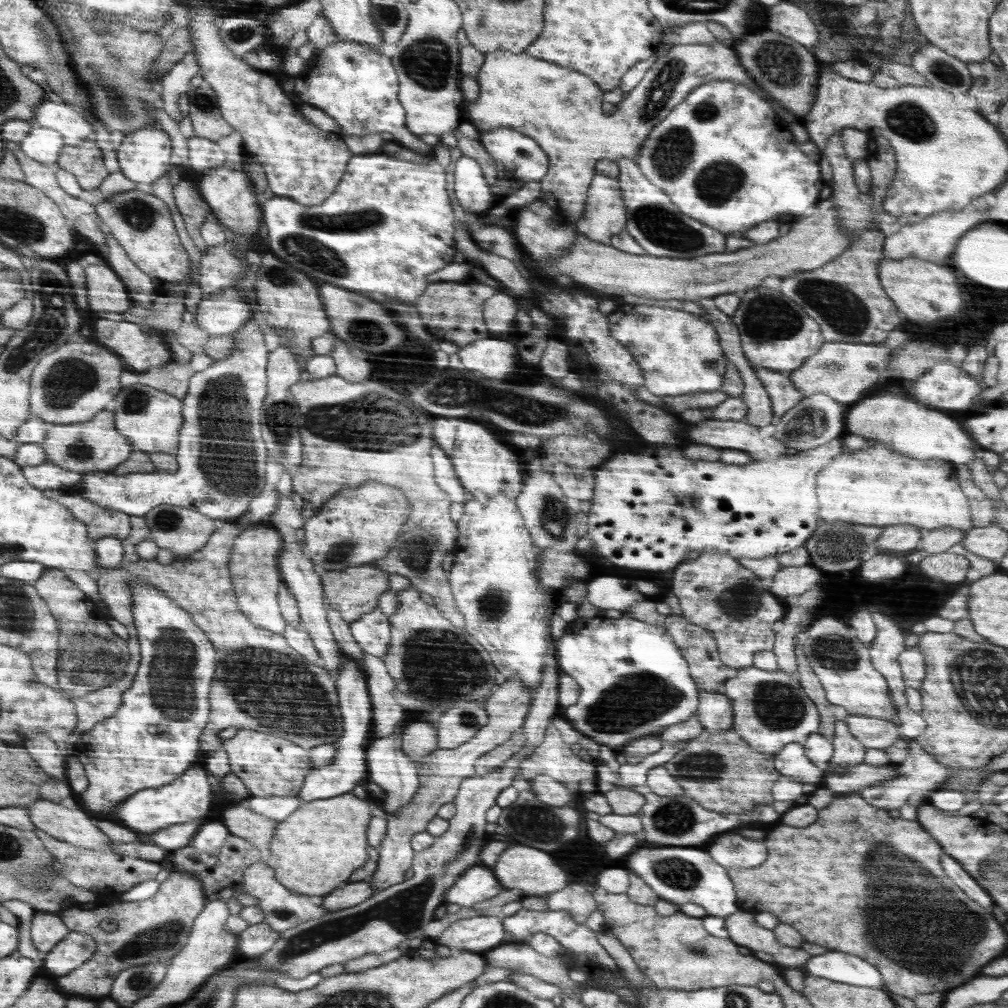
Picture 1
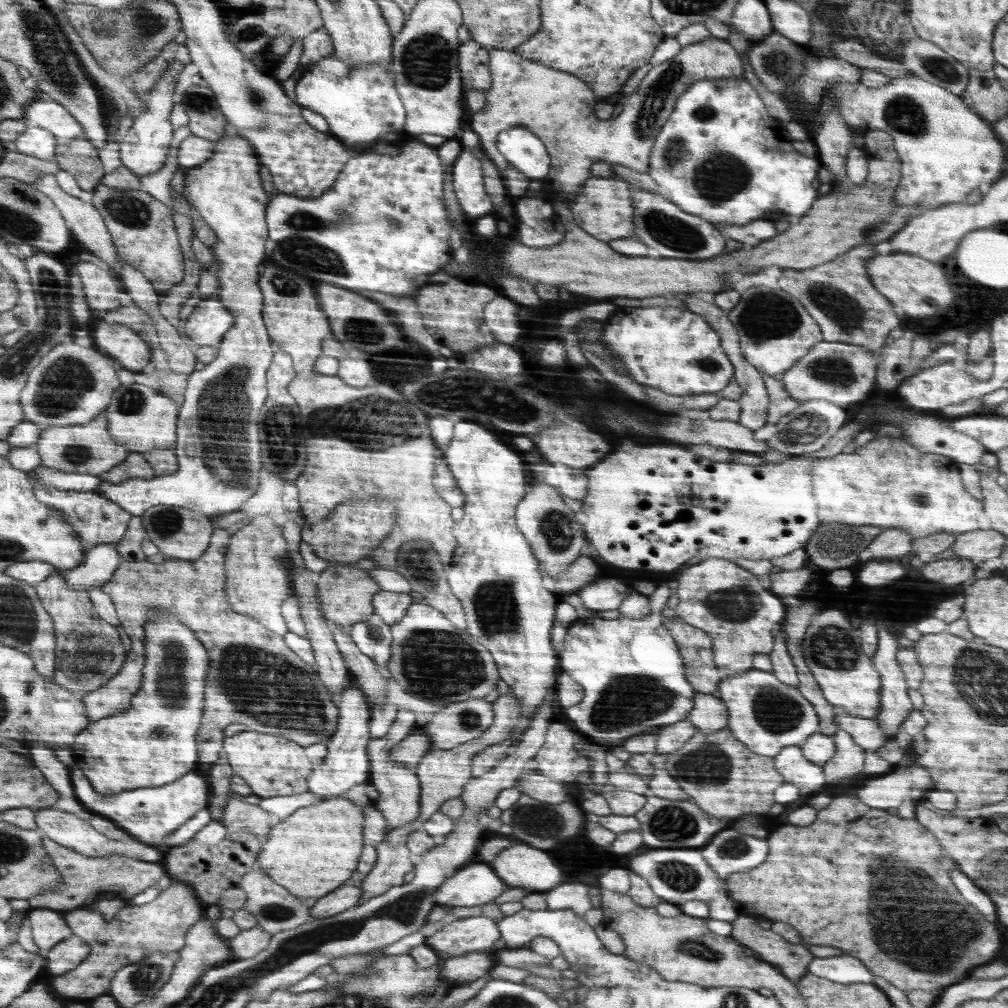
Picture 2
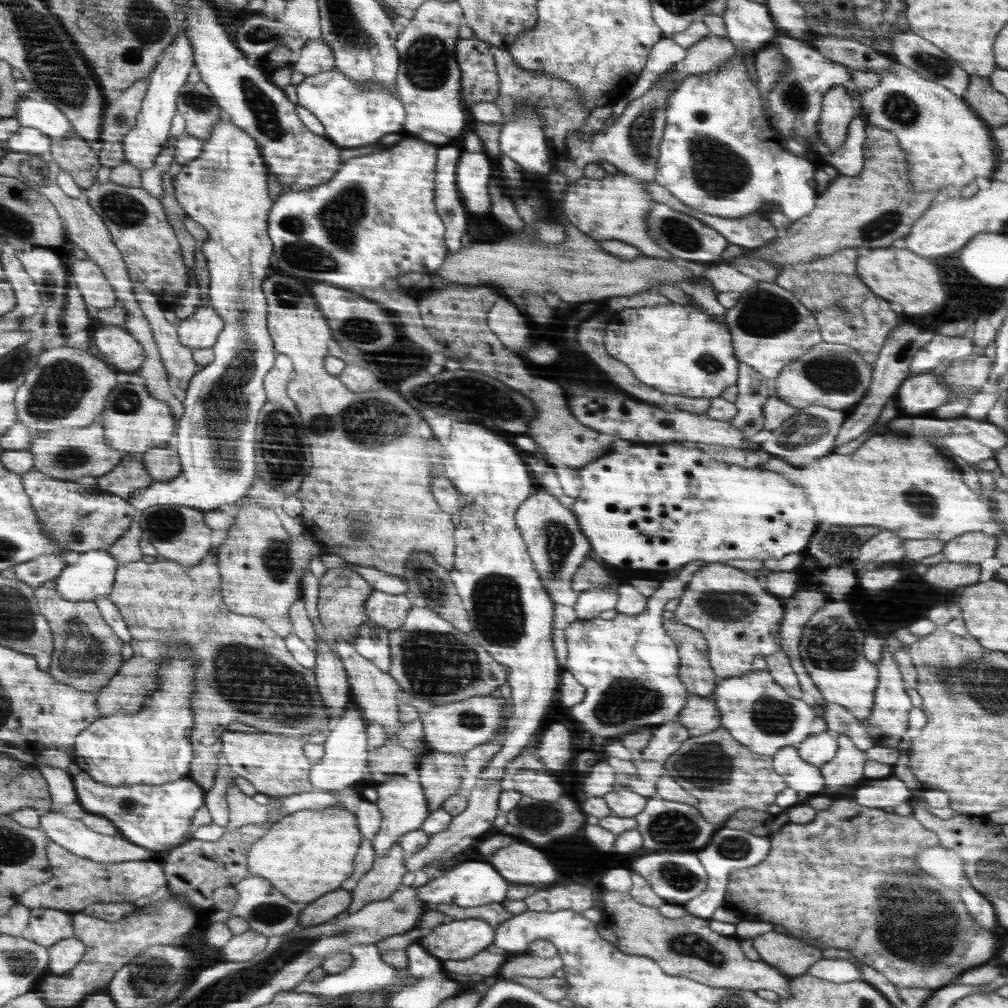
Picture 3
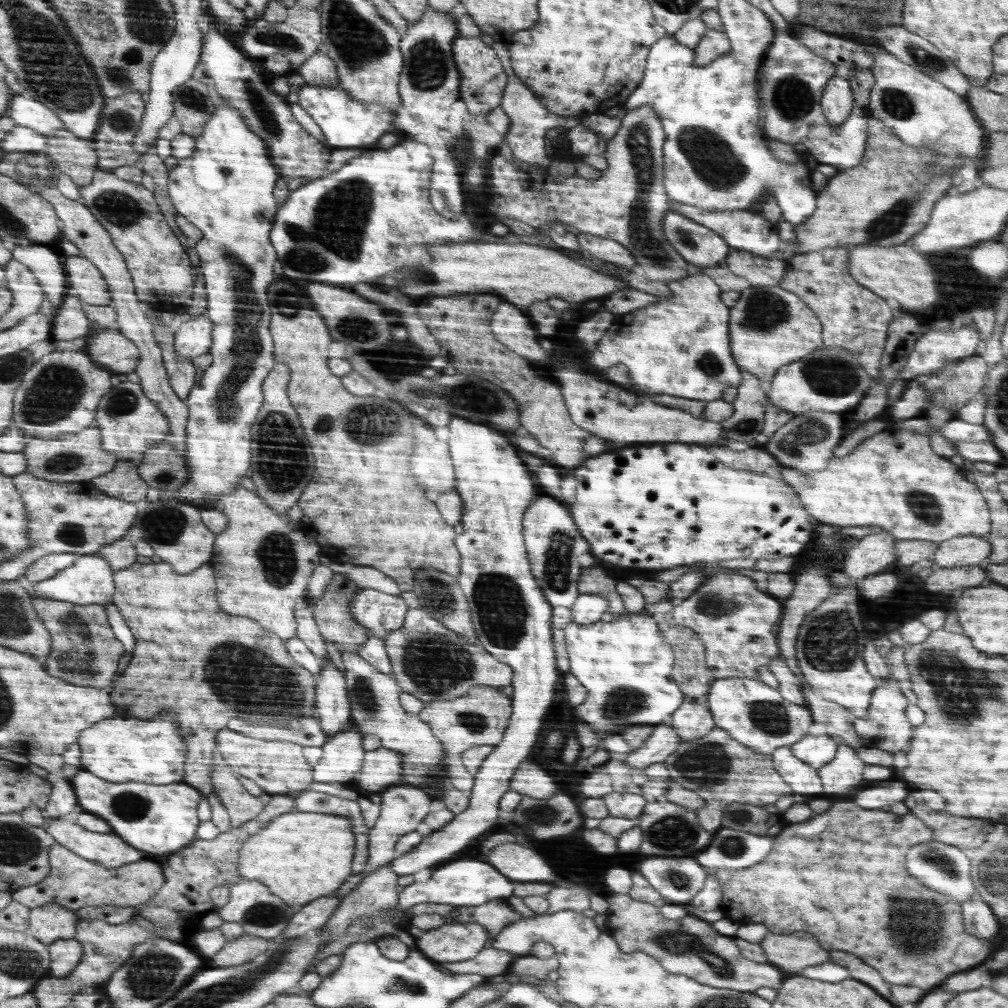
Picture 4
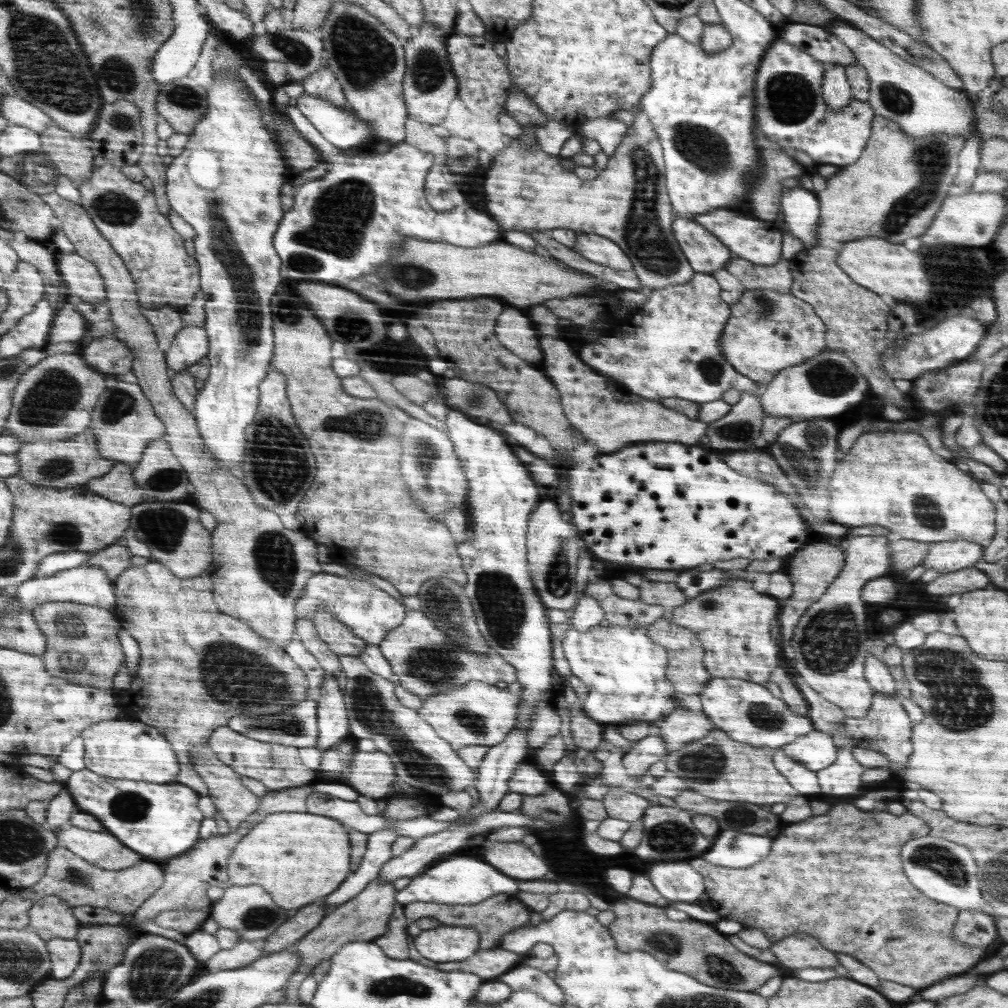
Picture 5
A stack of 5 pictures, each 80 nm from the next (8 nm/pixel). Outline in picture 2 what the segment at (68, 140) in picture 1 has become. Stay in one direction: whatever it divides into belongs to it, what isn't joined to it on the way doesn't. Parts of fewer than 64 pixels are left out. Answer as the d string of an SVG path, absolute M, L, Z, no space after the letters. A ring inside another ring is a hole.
M50 98L48 102L32 102L30 108L25 108L24 122L27 128L45 128L55 134L57 144L68 144L77 137L85 134L85 129L74 118L73 114L64 105L54 102Z

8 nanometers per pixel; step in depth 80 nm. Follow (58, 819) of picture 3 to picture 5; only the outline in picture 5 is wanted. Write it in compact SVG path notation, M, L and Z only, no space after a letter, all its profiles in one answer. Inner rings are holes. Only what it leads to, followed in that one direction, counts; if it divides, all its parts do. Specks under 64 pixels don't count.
M69 825L54 834L61 846L98 868L124 870L134 867L136 862L142 860L138 852L106 831L91 832Z

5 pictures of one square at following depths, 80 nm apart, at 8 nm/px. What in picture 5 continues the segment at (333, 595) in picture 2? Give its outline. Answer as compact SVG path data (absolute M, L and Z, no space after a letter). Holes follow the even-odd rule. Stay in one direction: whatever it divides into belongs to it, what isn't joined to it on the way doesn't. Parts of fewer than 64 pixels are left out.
M316 611L312 621L318 636L334 654L358 657L367 645L350 627L337 621L330 611Z

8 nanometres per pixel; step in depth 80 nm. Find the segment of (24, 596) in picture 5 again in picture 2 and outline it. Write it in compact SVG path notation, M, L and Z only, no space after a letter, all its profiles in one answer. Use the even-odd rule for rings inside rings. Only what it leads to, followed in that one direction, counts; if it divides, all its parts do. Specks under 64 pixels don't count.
M102 543L85 551L85 559L80 566L62 570L62 574L68 590L72 592L88 592L94 588L102 590L121 561L115 543Z

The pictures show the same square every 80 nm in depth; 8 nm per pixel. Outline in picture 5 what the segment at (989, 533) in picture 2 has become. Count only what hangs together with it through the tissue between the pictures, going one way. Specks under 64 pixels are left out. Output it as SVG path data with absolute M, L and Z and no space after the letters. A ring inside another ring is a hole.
M967 540L930 543L930 550L920 564L940 573L952 572L972 567L983 558L983 554L984 547L981 544Z

